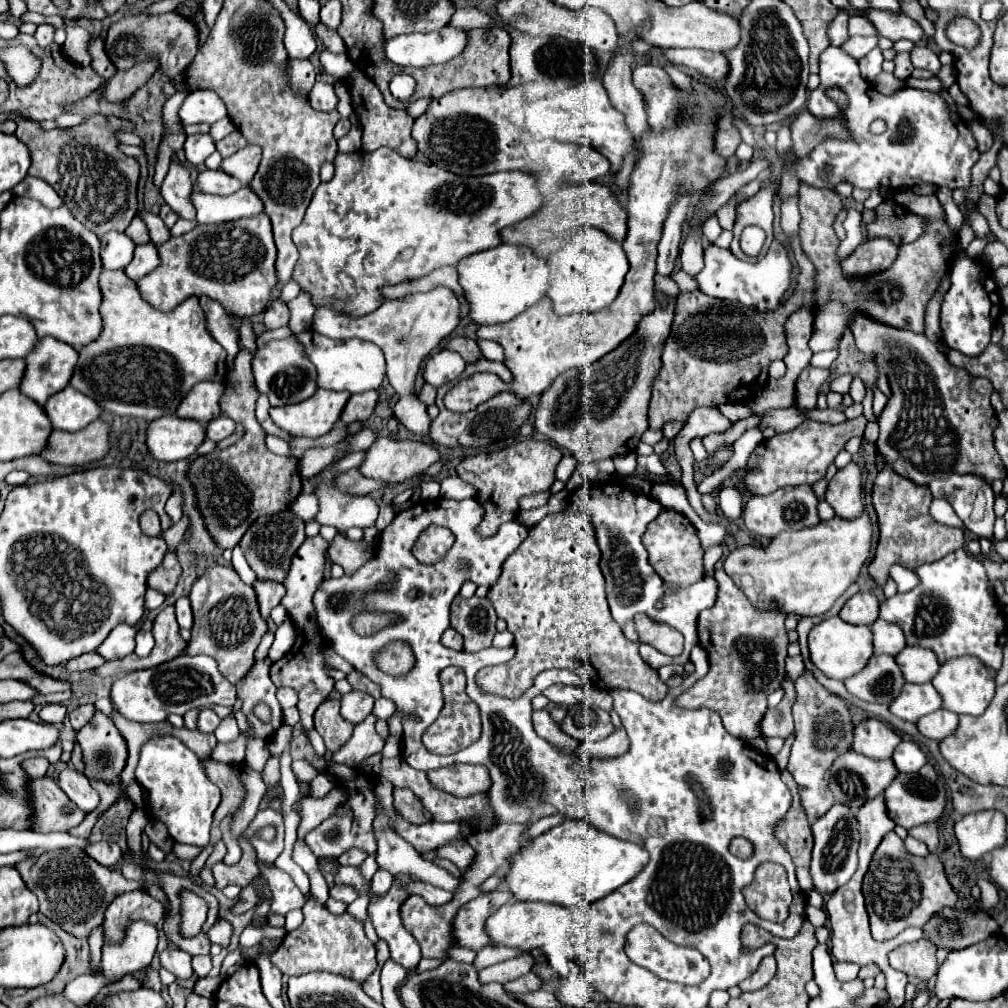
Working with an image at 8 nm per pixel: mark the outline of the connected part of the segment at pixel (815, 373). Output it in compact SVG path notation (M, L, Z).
M807 366L799 380L797 380L797 406L799 408L815 408L817 396L821 386L829 380L829 370L827 368L815 368Z

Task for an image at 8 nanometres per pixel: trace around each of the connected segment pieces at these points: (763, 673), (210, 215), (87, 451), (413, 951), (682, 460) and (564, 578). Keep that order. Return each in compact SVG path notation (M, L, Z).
M723 568L715 570L717 600L711 608L699 614L699 644L709 652L709 674L677 698L681 708L713 708L719 712L725 730L733 736L753 742L761 736L759 724L767 712L767 694L781 686L785 676L787 658L787 630L785 612L775 604L759 610L741 592L739 586L725 574Z
M241 188L235 192L235 196L209 196L203 192L193 192L191 200L197 210L197 220L205 224L219 224L219 222L231 222L239 218L251 218L263 212L261 198L249 188Z
M95 420L79 432L55 430L41 456L53 464L83 466L105 458L111 450L111 426L105 420Z
M395 876L395 884L385 896L375 896L369 890L369 914L373 918L377 936L389 944L391 960L401 964L405 970L413 970L421 960L421 950L417 940L401 924L399 916L401 904L405 902L405 898L409 898L409 894L403 890L405 880L411 880L411 876Z
M695 408L687 419L687 423L673 440L677 462L683 470L683 484L687 486L687 468L693 466L689 442L697 436L707 436L713 432L729 430L731 422L717 408Z
M559 512L555 514L555 524L535 524L529 528L529 536L503 562L501 578L489 590L489 600L495 606L497 616L503 618L507 628L515 634L517 654L507 664L487 667L477 673L475 680L483 692L505 698L519 698L533 684L533 678L539 672L549 668L567 668L601 690L627 688L653 702L667 696L667 684L661 682L657 670L649 668L649 664L641 660L637 644L627 640L619 624L613 620L605 598L605 578L601 574L599 560L601 550L597 546L593 522L587 512Z

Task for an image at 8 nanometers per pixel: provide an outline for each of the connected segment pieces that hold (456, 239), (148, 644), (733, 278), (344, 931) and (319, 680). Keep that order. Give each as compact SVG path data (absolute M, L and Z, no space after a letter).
M379 148L375 152L363 154L363 152L353 152L353 154L337 154L335 158L335 176L333 180L319 184L319 188L315 190L311 204L305 212L303 222L293 230L293 242L299 250L299 260L297 260L297 268L293 272L293 278L299 282L299 286L307 292L311 292L311 296L315 298L315 304L335 304L337 308L345 310L351 316L363 316L369 314L371 310L377 310L383 296L379 294L379 286L385 284L401 284L407 280L415 280L421 276L427 276L429 272L433 272L435 268L441 266L457 266L457 262L465 256L471 256L475 252L483 252L489 248L495 248L501 244L501 230L505 226L517 224L529 216L533 216L539 208L543 206L543 192L541 186L537 182L535 176L525 174L525 172L495 172L495 174L487 174L487 176L457 176L457 174L449 174L433 164L425 164L425 162L417 162L417 160L409 160L399 156L397 152L389 150L389 148Z
M139 632L137 634L137 648L133 654L137 654L139 658L147 656L151 652L151 648L155 646L155 640L153 640L153 634L151 632Z
M773 240L767 256L763 260L759 260L757 264L737 260L729 250L719 248L715 244L709 244L705 248L703 258L705 258L705 268L697 274L697 282L699 282L699 290L711 298L733 300L733 302L741 302L749 308L755 308L759 312L769 312L781 304L781 298L791 284L793 266L789 262L785 244L779 240Z
M311 892L309 900L303 906L305 920L303 924L287 932L281 946L269 954L271 962L287 976L301 976L309 972L333 972L349 976L357 982L365 982L365 978L375 970L375 946L363 932L363 922L353 918L349 912L331 914L325 904L321 904Z
M321 536L307 538L301 548L297 550L297 556L293 556L293 564L289 568L289 576L285 578L285 588L287 594L283 598L283 606L287 614L293 620L295 626L295 644L293 648L271 666L271 680L277 688L289 686L299 694L299 712L301 712L301 724L307 730L313 728L313 714L321 702L327 700L327 696L333 690L335 680L329 676L333 666L329 666L323 658L323 636L319 632L317 624L317 614L313 608L313 594L323 582L323 566L325 566L325 552L329 548L329 542L323 540Z

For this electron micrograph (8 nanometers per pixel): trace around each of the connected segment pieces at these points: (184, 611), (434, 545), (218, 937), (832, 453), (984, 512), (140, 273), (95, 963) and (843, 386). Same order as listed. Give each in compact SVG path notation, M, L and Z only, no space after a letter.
M181 596L175 602L175 614L177 614L177 622L181 628L191 628L193 626L193 612L191 612L191 602L187 596Z
M431 526L417 540L413 554L425 564L433 564L445 556L445 552L453 546L453 542L455 542L455 536L447 528Z
M219 918L217 924L213 924L213 928L209 930L209 938L213 944L225 946L225 942L229 942L229 938L231 938L231 932L233 932L233 926L227 920Z
M859 416L855 420L847 420L837 426L805 420L803 424L799 424L791 432L775 434L773 438L763 440L749 456L745 474L741 476L741 482L743 482L745 490L749 490L751 494L771 494L777 488L785 488L785 486L813 484L825 476L827 466L833 464L835 456L845 448L849 438L853 438L853 436L863 438L865 426L867 426L865 416Z
M953 474L945 480L929 484L933 498L945 498L965 522L965 526L979 538L993 536L993 486L977 474Z
M149 242L149 244L135 248L135 256L133 256L131 264L125 268L125 272L131 280L141 280L149 272L153 272L159 264L161 264L161 260L159 260L157 246L153 242Z
M101 924L96 928L94 928L88 937L88 944L90 948L90 963L91 963L91 969L93 972L95 972L100 966L101 947L103 943L104 943L103 927Z
M851 374L839 376L839 378L831 380L829 388L831 388L833 392L841 392L841 394L847 394L847 392L849 392L849 386L851 386L851 380L853 380L853 376L851 376Z

